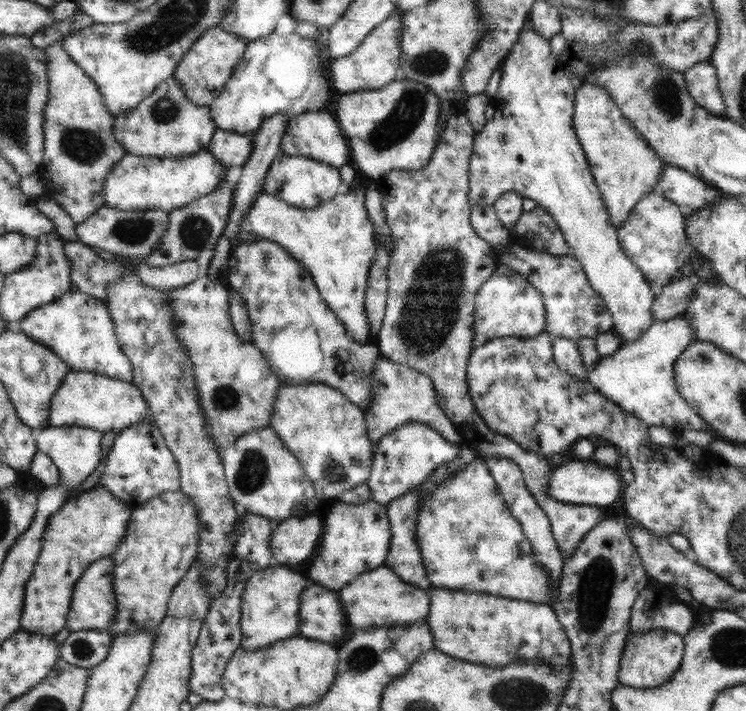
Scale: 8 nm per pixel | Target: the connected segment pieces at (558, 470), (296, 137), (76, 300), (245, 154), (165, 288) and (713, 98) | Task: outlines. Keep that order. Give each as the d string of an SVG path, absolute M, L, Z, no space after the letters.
M571 459L553 469L549 482L549 495L559 501L575 505L594 505L612 507L620 500L623 482L619 473L611 467L603 467L594 460Z
M327 110L306 111L298 116L290 116L283 137L280 140L280 147L286 155L307 157L321 164L335 167L338 170L350 163L352 158L351 150L342 129L338 127L338 122Z
M77 290L68 291L60 298L26 314L14 328L53 350L72 371L93 372L132 382L133 368L130 359L118 344L107 305L98 298L92 298Z
M217 128L208 152L224 166L228 181L234 184L238 183L252 149L251 136Z
M185 260L170 266L153 267L148 263L137 266L137 275L144 286L160 292L168 292L190 284L198 276L198 264L195 260Z
M711 59L689 68L683 73L686 79L688 94L698 106L702 106L712 114L725 114L725 102L722 98L715 66Z

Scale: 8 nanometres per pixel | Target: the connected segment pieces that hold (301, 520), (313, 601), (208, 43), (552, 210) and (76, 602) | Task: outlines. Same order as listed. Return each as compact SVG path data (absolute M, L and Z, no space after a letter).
M320 513L291 516L279 521L270 545L275 564L293 570L309 564L320 545L323 525Z
M308 584L301 594L299 635L333 645L344 638L346 614L333 590Z
M211 26L201 34L177 64L173 74L190 102L207 107L214 102L230 80L234 67L242 60L247 43L240 35L216 26Z
M529 23L518 33L516 42L500 67L499 87L490 102L495 108L495 117L473 136L473 151L468 172L468 197L471 206L493 206L506 192L516 192L523 199L536 201L538 207L552 215L569 246L569 255L582 265L590 287L604 300L613 318L612 332L624 342L638 340L655 321L653 303L656 296L641 270L622 248L617 230L610 224L604 200L596 187L583 148L574 132L574 99L578 84L558 68L549 40L536 32Z
M111 557L99 558L92 562L76 581L66 626L71 632L77 630L110 629L117 616L117 598L113 589L114 565Z

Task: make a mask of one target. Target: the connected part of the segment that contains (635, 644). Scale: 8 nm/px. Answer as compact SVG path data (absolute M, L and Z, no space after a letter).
M662 628L630 634L619 663L619 683L637 689L662 686L680 667L685 648L683 640L680 635Z

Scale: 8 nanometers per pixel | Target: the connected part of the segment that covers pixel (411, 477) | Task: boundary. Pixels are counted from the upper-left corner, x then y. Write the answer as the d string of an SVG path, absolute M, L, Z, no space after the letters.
M424 423L402 424L374 444L371 473L366 481L372 492L371 500L386 507L394 498L426 482L437 466L453 461L459 452L460 445L448 442L440 432Z

